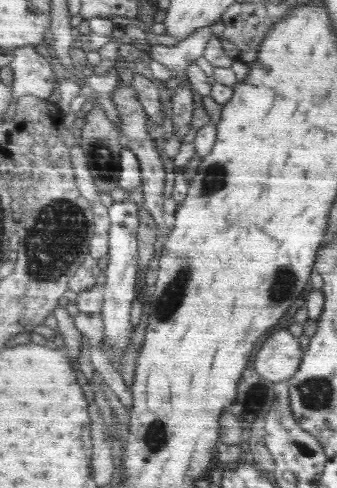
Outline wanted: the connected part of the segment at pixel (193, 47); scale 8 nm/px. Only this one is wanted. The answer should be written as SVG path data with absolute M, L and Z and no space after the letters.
M210 26L200 28L192 33L190 38L183 39L175 47L166 45L154 45L151 47L153 59L164 64L172 71L176 71L176 77L180 80L188 78L188 66L191 61L196 61L204 53L208 41L214 37Z

